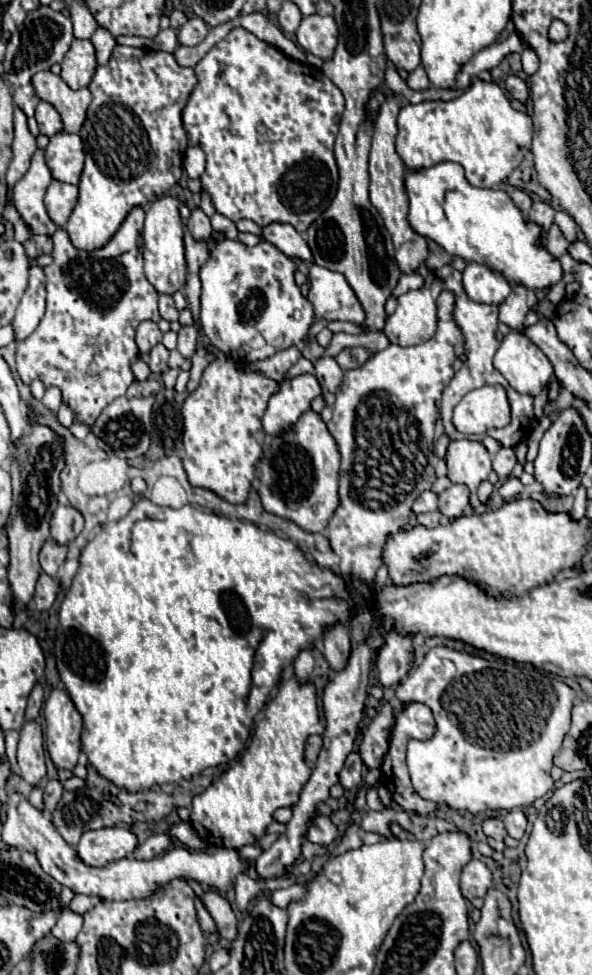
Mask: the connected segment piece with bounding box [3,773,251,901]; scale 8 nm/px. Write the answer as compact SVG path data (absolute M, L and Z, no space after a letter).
M9 775L7 779L7 821L3 825L3 843L7 847L35 853L43 871L57 879L63 887L69 887L73 893L95 895L109 901L125 901L125 899L147 899L153 897L161 887L169 885L173 879L191 879L199 883L203 889L215 889L221 895L235 887L235 877L245 873L251 861L243 859L239 851L225 847L205 847L201 851L189 851L185 847L173 847L163 855L151 861L137 861L131 857L107 863L105 867L91 867L83 863L75 849L57 835L57 829L49 821L43 811L37 811L23 793L19 793L19 775Z

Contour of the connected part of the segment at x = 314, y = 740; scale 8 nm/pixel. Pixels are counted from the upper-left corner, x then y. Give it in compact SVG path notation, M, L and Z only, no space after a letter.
M311 735L311 737L307 739L307 743L305 743L305 759L307 759L309 765L315 765L317 755L319 755L319 751L321 751L321 745L323 745L321 735Z

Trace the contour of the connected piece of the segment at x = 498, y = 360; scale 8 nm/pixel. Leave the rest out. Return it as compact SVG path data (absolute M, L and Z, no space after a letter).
M511 331L501 341L493 365L517 393L531 397L537 397L553 375L553 365L545 353L519 331Z

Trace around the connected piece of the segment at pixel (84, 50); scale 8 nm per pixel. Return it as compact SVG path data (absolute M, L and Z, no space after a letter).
M75 39L61 63L61 69L63 69L61 79L71 89L87 87L95 75L95 69L97 69L93 43L85 41L85 39Z

